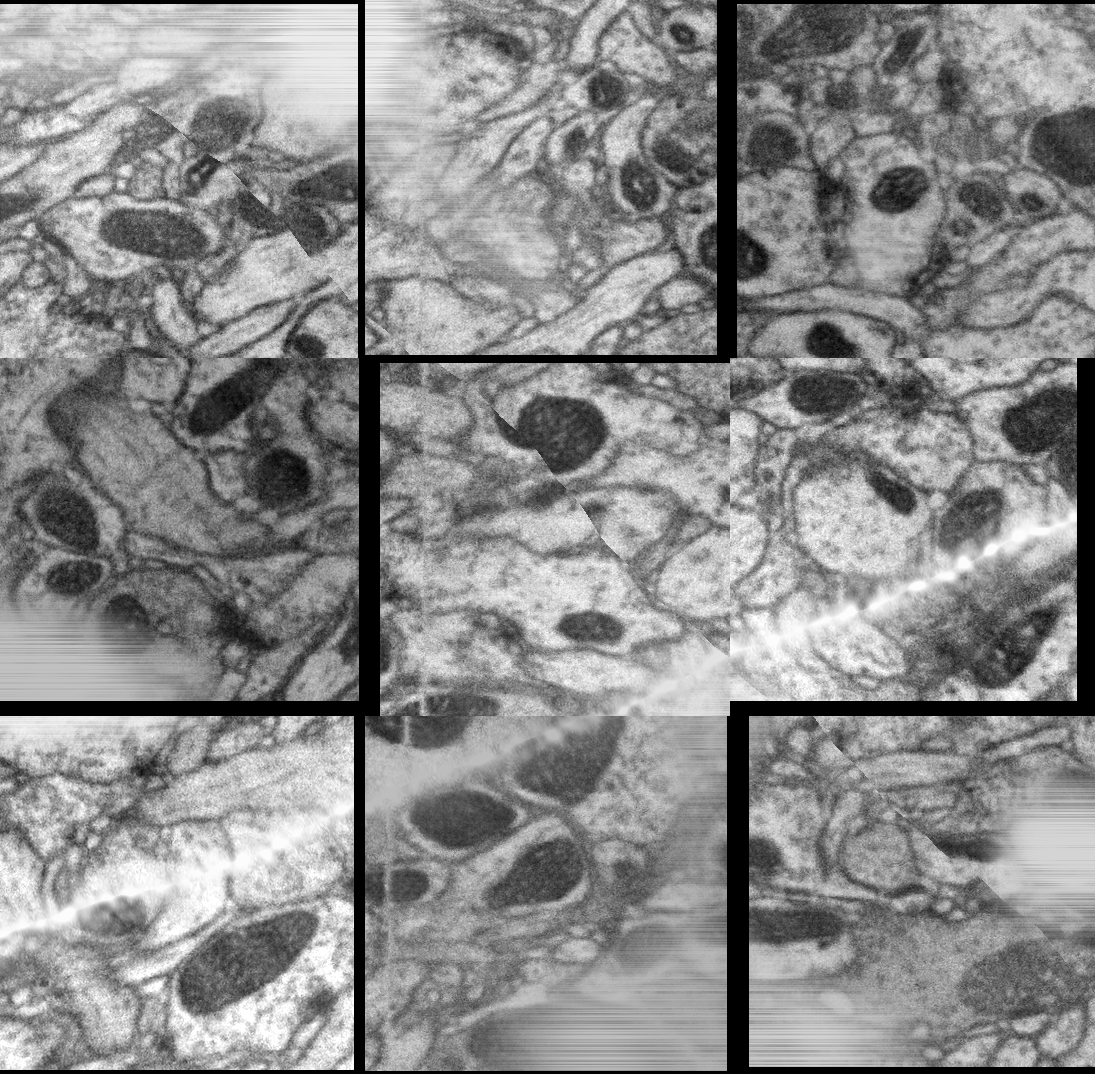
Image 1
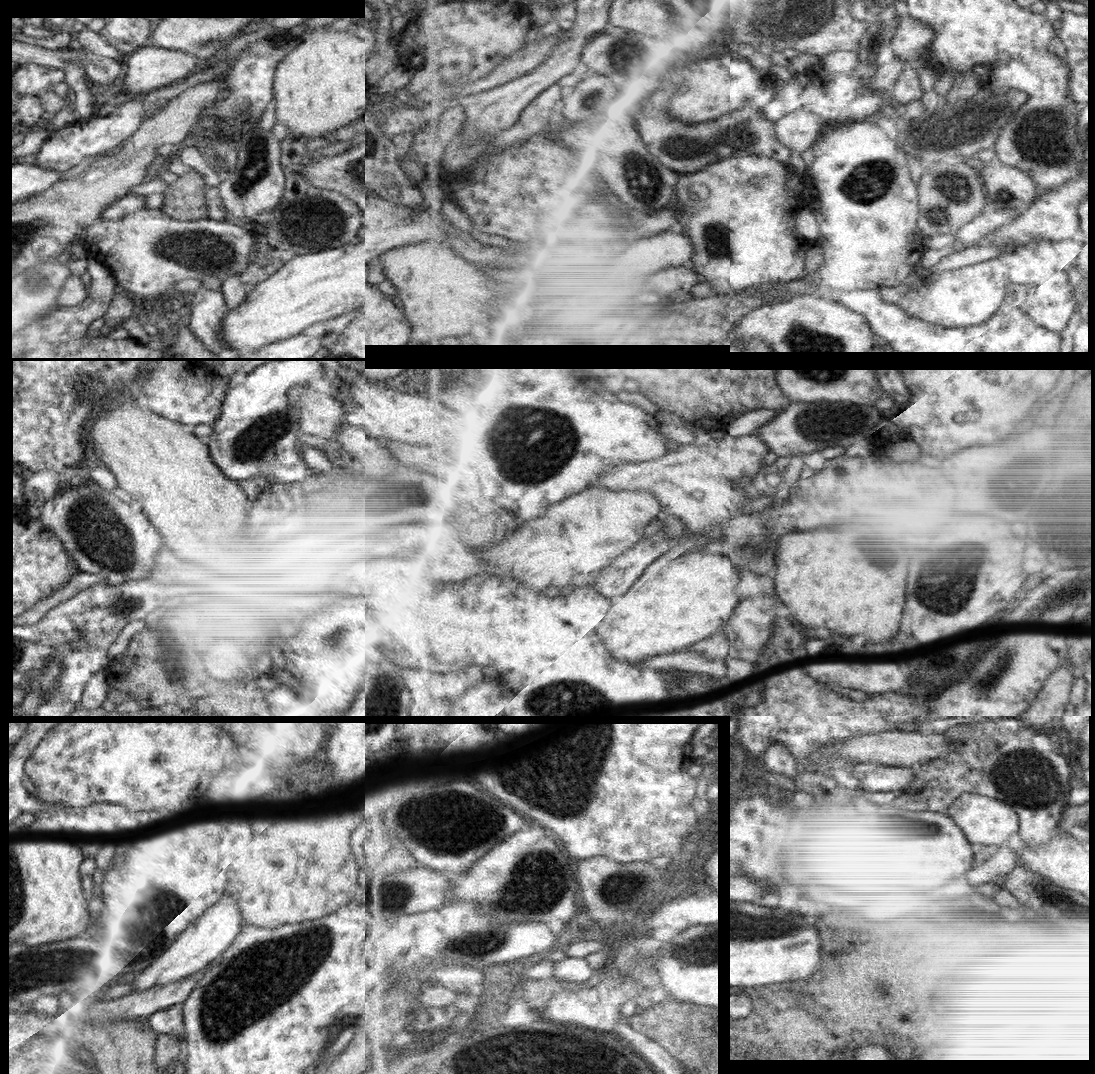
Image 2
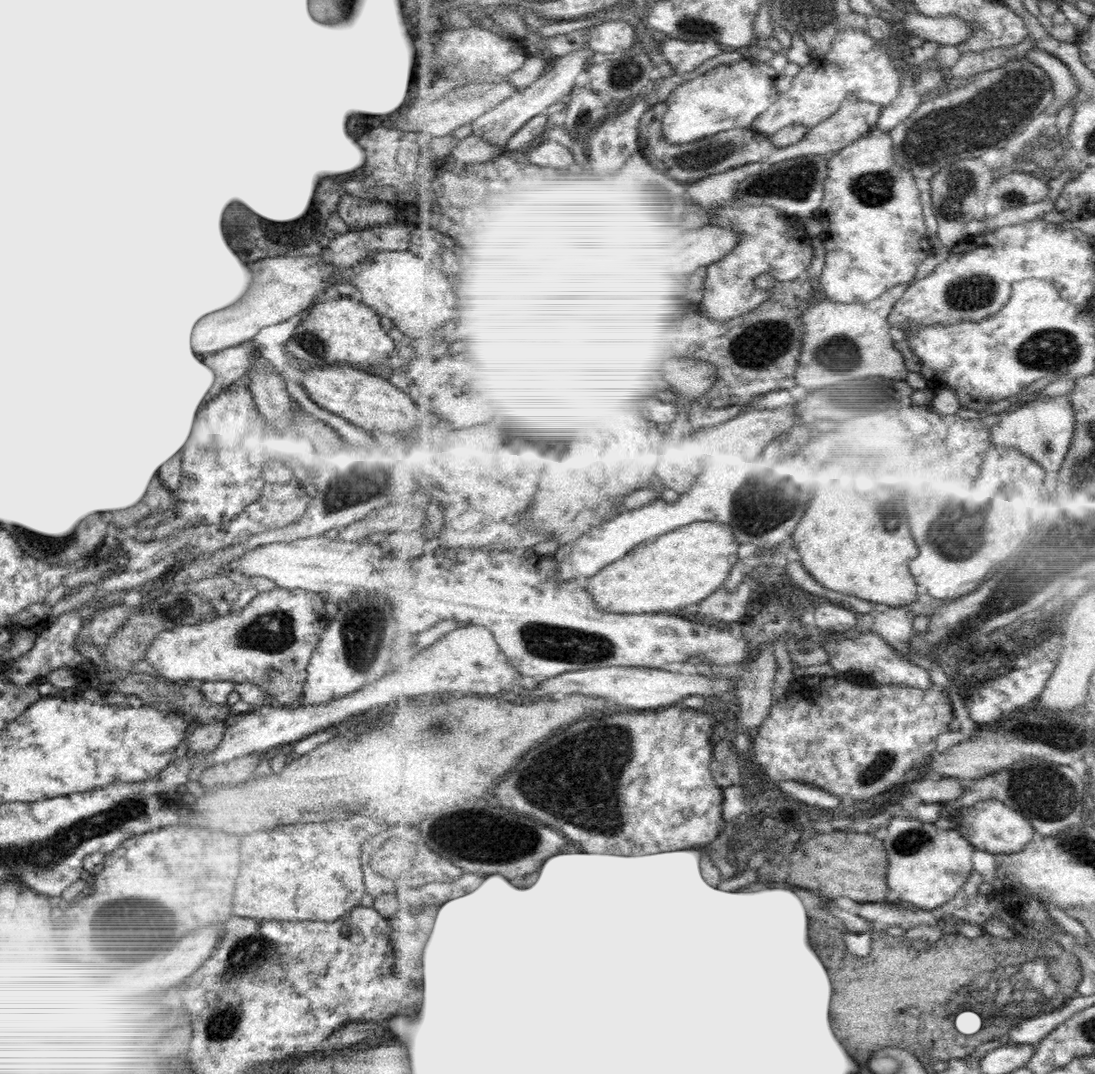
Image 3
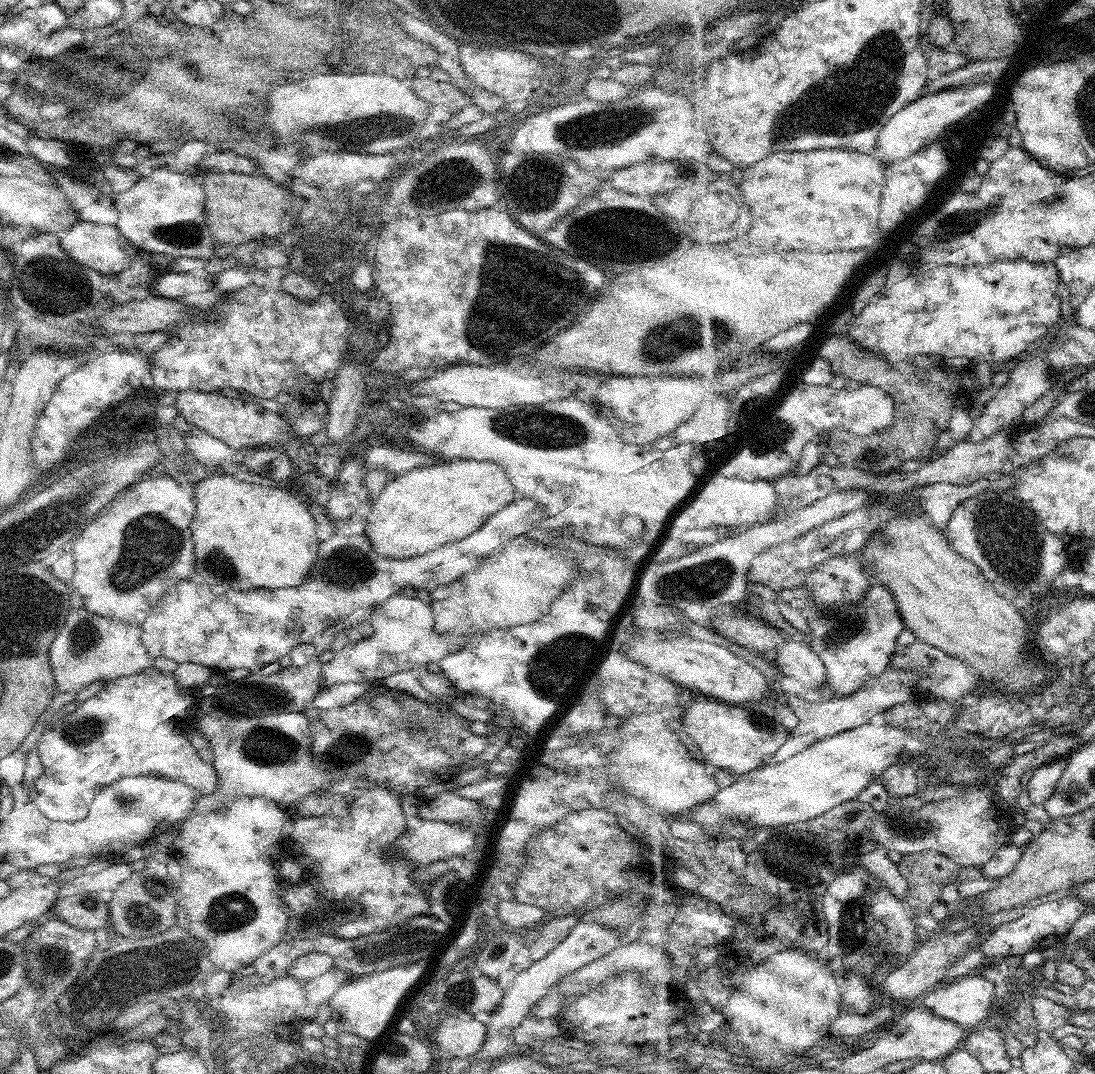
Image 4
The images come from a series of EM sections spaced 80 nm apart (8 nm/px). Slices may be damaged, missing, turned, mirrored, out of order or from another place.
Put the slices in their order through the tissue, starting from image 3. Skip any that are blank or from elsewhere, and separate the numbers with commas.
3, 4, 2, 1

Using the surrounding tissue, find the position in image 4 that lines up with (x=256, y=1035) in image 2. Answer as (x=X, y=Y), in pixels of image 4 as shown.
(x=846, y=46)

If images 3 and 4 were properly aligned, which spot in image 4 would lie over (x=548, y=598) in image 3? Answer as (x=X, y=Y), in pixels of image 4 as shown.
(x=561, y=474)

